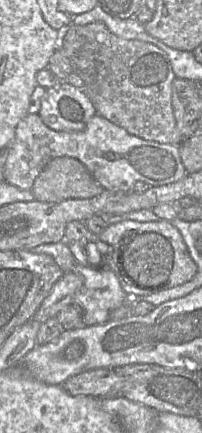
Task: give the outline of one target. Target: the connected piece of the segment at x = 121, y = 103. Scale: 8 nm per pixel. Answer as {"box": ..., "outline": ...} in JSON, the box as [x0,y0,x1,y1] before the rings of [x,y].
{"box":[73,22,183,145],"outline":[[[102,22],[83,25],[79,33],[83,35],[83,46],[75,59],[77,69],[73,71],[84,81],[83,90],[97,114],[144,140],[180,145],[183,138],[177,128],[172,107],[172,83],[176,77],[166,53],[151,43],[120,38]]]}

